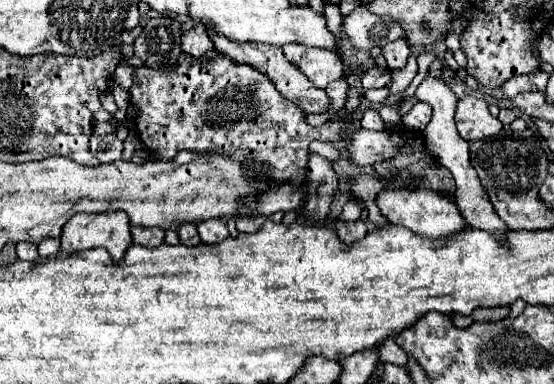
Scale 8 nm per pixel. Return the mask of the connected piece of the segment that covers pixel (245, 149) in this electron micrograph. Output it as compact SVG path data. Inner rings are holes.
M209 52L209 56L203 56L201 60L187 60L189 56L183 54L181 56L181 64L177 64L177 72L151 72L151 68L137 68L135 70L135 78L133 78L133 86L129 90L131 94L131 104L137 110L137 132L141 142L145 144L145 148L149 150L149 154L157 160L171 160L175 156L175 152L179 150L195 150L195 152L229 152L229 156L233 156L235 160L245 160L247 156L253 156L255 160L261 160L265 164L269 164L269 168L273 168L273 180L289 180L293 184L301 184L305 180L305 164L307 164L307 154L309 154L309 142L311 140L337 140L339 132L347 132L345 122L337 120L337 122L327 122L319 128L313 128L305 122L305 114L289 100L285 100L277 88L273 86L273 82L267 76L261 76L261 72L257 72L255 68L249 68L247 64L237 64L235 60L231 60L225 54L217 54L217 52Z

